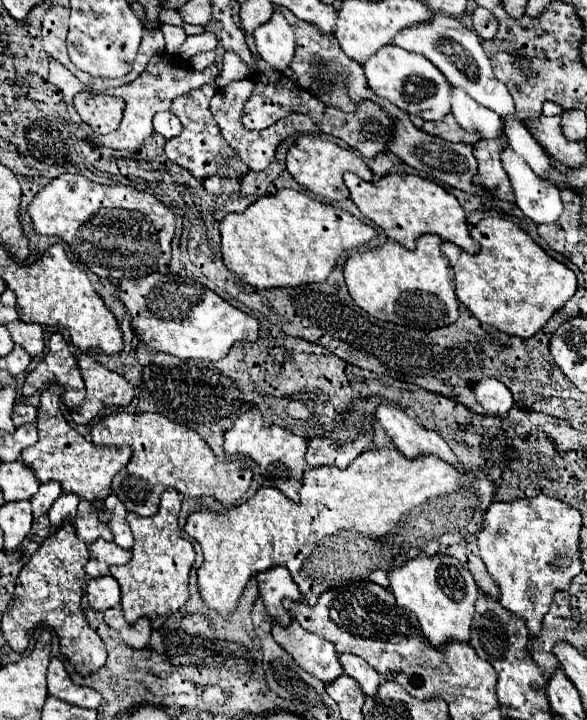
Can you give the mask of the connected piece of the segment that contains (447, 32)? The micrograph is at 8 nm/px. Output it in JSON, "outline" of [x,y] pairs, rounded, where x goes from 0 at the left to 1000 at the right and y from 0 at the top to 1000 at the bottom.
{"outline":[[[743,21],[736,29],[726,29],[719,35],[681,43],[668,60],[681,63],[692,71],[705,71],[705,74],[716,74],[726,82],[733,82],[763,107],[763,113],[770,118],[787,121],[821,149],[838,151],[852,163],[876,157],[872,132],[865,129],[862,118],[855,113],[848,113],[845,104],[838,101],[835,85],[831,85],[825,68],[818,65],[818,54],[811,51],[807,43],[794,40],[780,26],[773,26],[767,21]]]}

